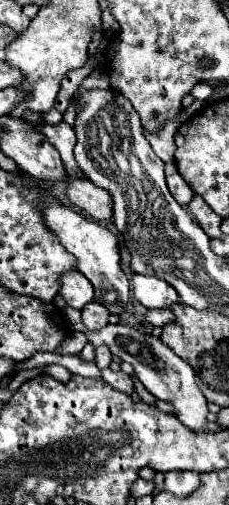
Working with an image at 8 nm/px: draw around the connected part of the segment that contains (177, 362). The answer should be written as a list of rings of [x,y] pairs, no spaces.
[[[63,307],[63,315],[69,321],[71,329],[81,331],[93,347],[107,345],[113,355],[117,355],[121,361],[131,363],[137,379],[145,385],[145,389],[151,395],[155,395],[157,399],[171,403],[177,409],[177,419],[183,425],[187,425],[189,429],[193,429],[197,433],[205,433],[209,409],[207,409],[207,399],[203,397],[201,389],[195,383],[195,371],[181,357],[177,357],[159,337],[145,335],[145,333],[141,333],[133,327],[125,327],[125,325],[107,325],[103,329],[89,331],[89,329],[85,329],[85,325],[81,321],[81,311],[73,309],[73,307]]]

